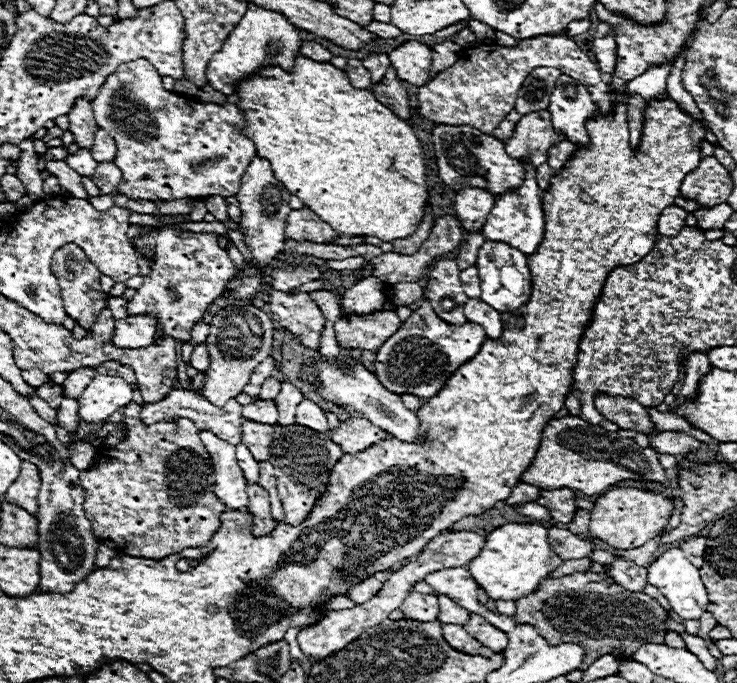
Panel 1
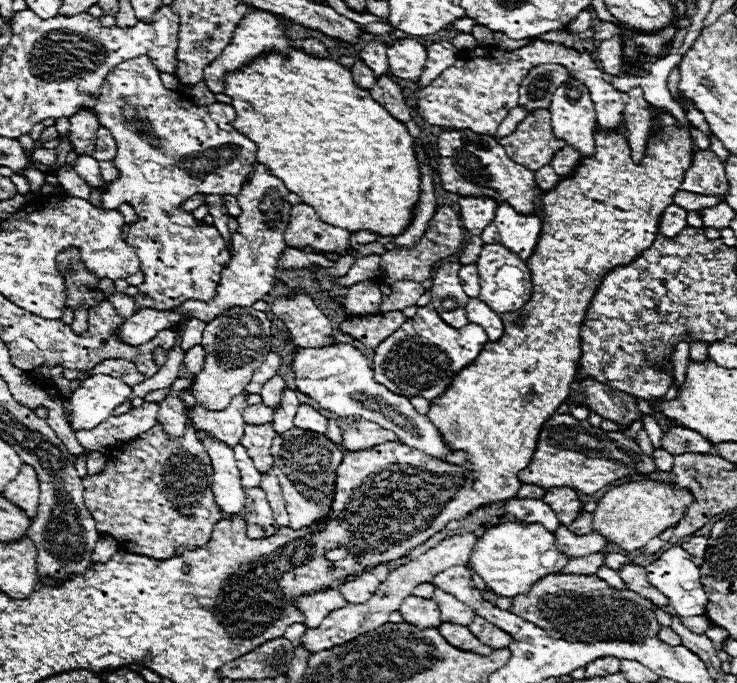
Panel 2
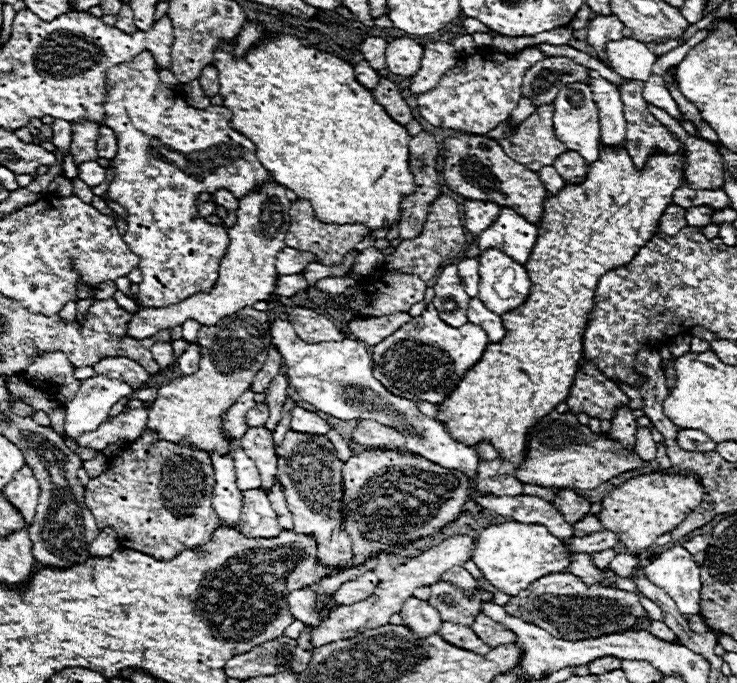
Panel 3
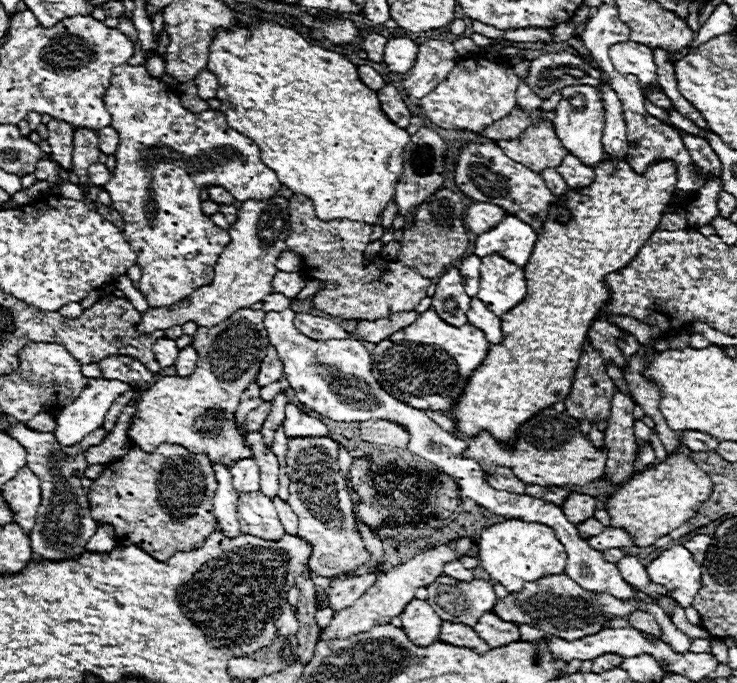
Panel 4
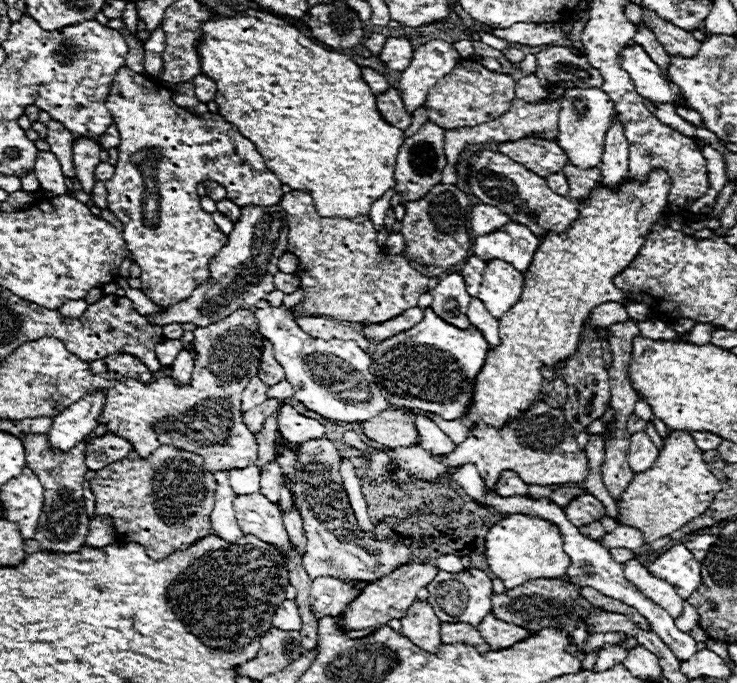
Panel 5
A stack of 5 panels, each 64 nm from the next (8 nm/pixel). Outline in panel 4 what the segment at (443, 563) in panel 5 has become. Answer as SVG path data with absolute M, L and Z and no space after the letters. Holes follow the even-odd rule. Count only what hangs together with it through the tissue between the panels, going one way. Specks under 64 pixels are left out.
M460 560L446 562L446 564L444 564L444 574L446 574L446 576L454 576L454 578L458 578L458 580L472 580L472 578L474 578L474 572L472 572L472 570L466 570Z

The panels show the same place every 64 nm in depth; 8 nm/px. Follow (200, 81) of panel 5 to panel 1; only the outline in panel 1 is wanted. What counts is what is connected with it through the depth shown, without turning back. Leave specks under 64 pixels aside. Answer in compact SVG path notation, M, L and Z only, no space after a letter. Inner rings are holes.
M248 4L246 16L238 22L238 28L230 32L230 40L226 40L222 52L218 52L214 60L210 60L206 68L206 78L214 90L228 96L234 94L236 80L246 78L256 68L268 64L278 64L284 70L288 70L292 68L292 62L298 54L300 54L300 38L296 28L290 26L290 22L280 12L270 12L264 8L256 8L256 4Z

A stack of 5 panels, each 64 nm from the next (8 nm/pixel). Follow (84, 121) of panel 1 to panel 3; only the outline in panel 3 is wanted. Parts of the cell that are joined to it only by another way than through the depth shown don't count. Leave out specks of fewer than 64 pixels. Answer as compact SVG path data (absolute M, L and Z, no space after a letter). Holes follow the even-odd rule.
M90 122L72 124L72 144L70 144L70 156L74 158L74 164L80 166L88 160L98 160L96 150L98 140L98 126Z

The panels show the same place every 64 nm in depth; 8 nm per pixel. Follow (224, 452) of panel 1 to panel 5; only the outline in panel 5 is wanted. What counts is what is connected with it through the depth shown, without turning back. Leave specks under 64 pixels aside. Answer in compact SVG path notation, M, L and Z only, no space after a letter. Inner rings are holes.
M214 472L214 478L218 482L218 488L216 488L216 504L214 504L214 510L210 514L212 534L220 536L222 540L234 542L234 540L242 538L242 530L238 528L234 508L232 508L232 500L236 494L230 488L226 472Z

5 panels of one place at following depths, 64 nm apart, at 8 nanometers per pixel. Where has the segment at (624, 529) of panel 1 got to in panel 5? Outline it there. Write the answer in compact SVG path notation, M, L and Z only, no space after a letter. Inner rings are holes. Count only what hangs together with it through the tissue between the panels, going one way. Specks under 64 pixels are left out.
M674 430L664 438L654 468L648 468L642 474L634 474L632 482L626 488L624 502L618 506L622 524L634 526L644 532L648 542L664 538L680 530L686 522L700 516L720 492L720 480L708 470L708 464L702 458L702 450L694 444L694 438L688 430Z

